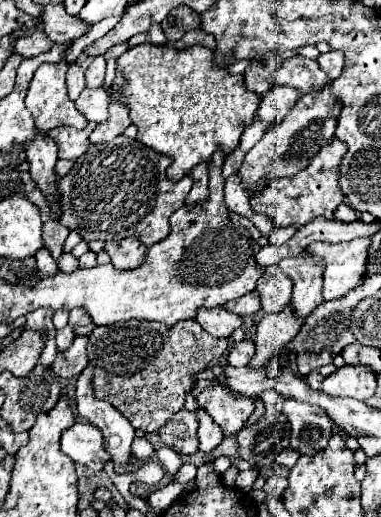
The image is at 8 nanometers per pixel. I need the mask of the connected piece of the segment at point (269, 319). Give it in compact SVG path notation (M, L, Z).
M286 305L280 313L274 315L266 313L256 329L256 339L254 339L256 355L250 361L250 367L262 369L266 359L270 359L272 353L276 351L276 347L286 345L290 339L294 339L302 325L304 325L302 319L294 315L292 305Z

